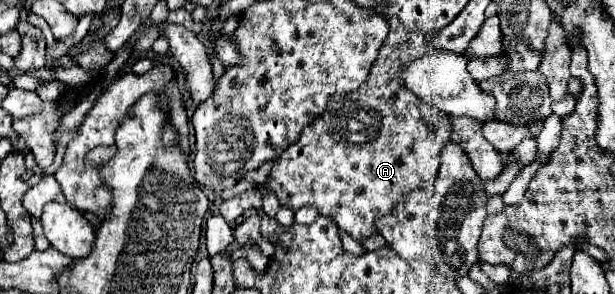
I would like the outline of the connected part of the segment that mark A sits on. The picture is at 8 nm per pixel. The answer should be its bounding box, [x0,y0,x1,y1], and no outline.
[265,17,451,241]

